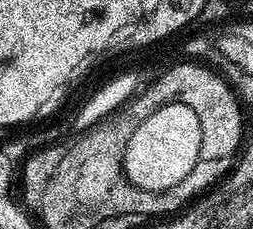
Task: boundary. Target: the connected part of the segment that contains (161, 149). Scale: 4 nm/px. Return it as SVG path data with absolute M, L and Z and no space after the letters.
M171 104L161 106L138 126L124 152L123 170L127 179L150 192L169 190L177 186L200 161L201 122L189 106Z

